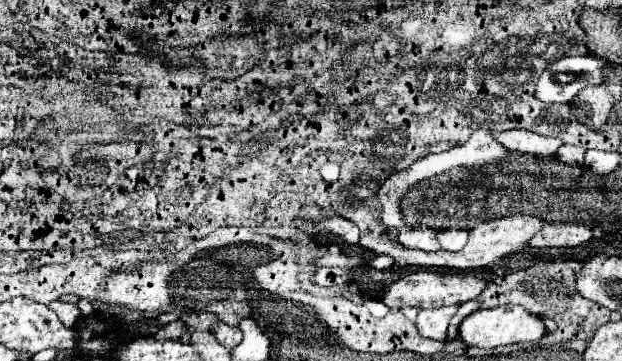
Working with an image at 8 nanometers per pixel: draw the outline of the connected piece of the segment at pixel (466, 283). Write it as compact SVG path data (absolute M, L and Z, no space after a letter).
M414 272L410 276L404 276L402 280L394 282L386 296L384 296L384 304L388 308L406 308L406 306L414 306L414 308L424 308L424 310L432 310L432 308L442 308L442 306L452 306L452 304L464 304L468 300L474 300L482 290L486 288L486 280L474 276L472 272L462 272L462 274L436 274L436 272Z

